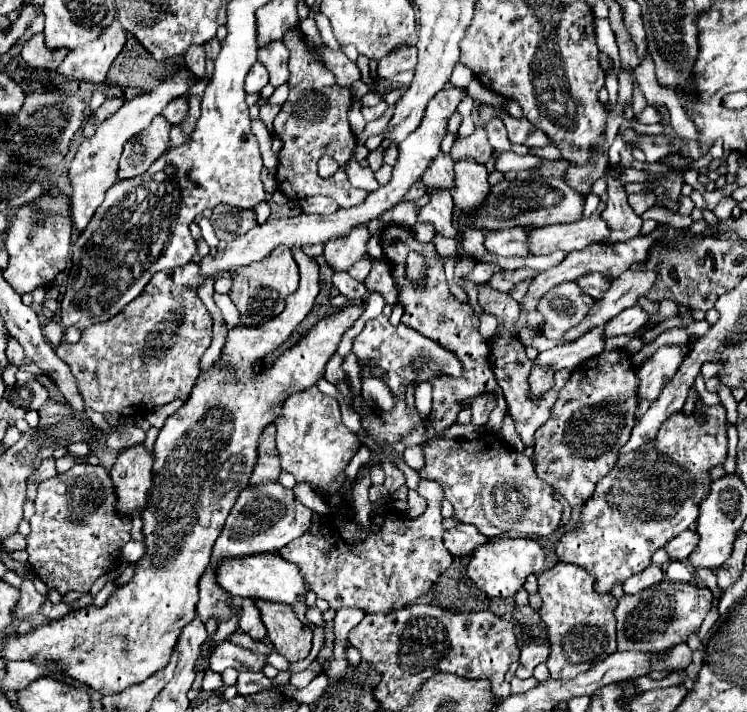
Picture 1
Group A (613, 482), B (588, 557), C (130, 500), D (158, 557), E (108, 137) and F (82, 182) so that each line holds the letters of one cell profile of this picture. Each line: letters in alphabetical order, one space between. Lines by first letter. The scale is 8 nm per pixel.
A B
C
D
E F

